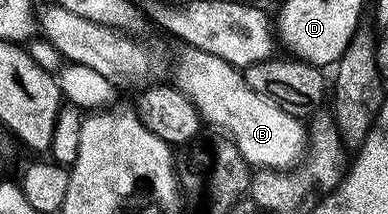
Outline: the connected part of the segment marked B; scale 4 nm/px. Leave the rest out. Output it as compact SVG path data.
M188 47L180 50L177 62L173 65L172 84L180 89L187 99L201 115L202 122L214 125L214 130L220 131L224 136L231 137L233 142L239 147L243 159L249 162L250 166L260 167L265 171L288 171L300 160L307 147L307 129L298 118L291 116L283 107L271 103L259 91L251 91L245 82L245 74L240 68L223 59L219 55L207 55L207 51L190 49Z

